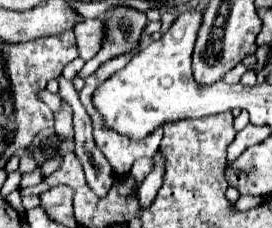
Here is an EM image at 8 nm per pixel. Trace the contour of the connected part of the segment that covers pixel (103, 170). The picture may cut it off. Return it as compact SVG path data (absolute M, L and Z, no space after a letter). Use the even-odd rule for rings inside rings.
M60 75L57 79L59 84L58 94L62 98L68 100L68 104L74 110L74 154L80 158L82 166L84 166L84 174L88 180L88 186L98 194L98 196L106 196L112 182L114 182L114 170L110 166L110 162L106 160L106 156L96 148L94 136L92 136L92 120L86 112L86 108L82 106L76 88L72 86L70 80L66 80Z

